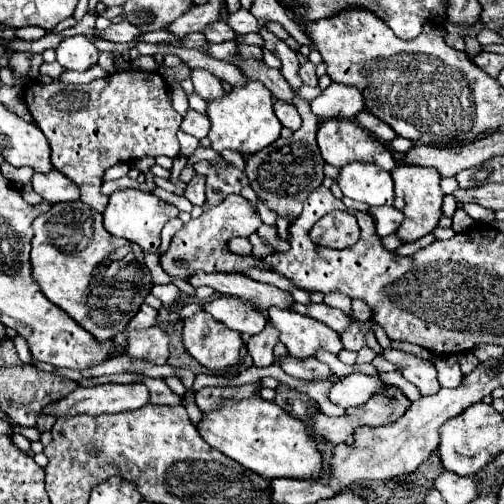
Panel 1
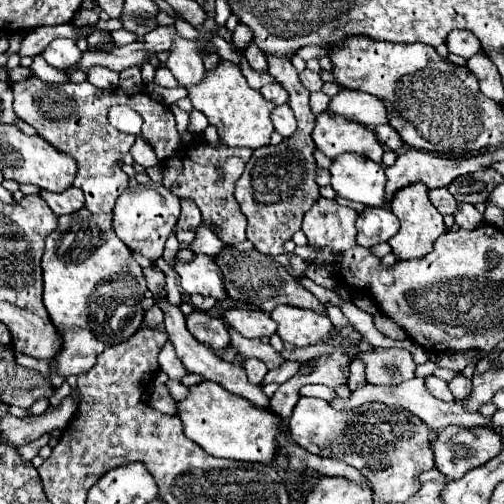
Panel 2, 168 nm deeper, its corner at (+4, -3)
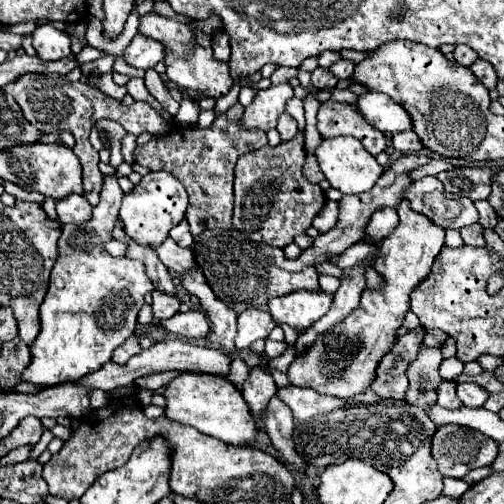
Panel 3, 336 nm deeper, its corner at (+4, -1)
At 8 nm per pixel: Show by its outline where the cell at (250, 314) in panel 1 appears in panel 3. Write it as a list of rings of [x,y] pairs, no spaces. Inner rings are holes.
[[[247,309],[237,317],[237,337],[235,337],[235,347],[247,349],[253,341],[257,339],[267,339],[267,335],[273,331],[275,321],[267,311],[261,309]]]

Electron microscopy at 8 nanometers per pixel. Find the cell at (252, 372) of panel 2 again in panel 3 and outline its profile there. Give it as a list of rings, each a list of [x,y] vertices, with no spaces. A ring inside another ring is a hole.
[[[253,367],[251,375],[241,387],[241,393],[251,409],[251,415],[255,419],[261,419],[261,415],[265,415],[265,403],[269,403],[269,399],[277,393],[277,387],[267,371]]]

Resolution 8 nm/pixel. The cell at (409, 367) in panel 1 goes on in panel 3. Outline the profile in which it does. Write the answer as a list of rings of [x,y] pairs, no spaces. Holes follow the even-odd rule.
[[[443,381],[443,383],[439,385],[437,395],[439,395],[437,403],[439,403],[441,407],[445,407],[445,409],[457,409],[457,407],[463,405],[463,403],[459,401],[457,393],[455,393],[455,383],[451,383],[451,381]]]

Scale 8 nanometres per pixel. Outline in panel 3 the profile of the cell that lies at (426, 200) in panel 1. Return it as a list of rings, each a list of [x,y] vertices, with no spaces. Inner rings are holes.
[[[401,201],[397,213],[399,225],[381,241],[381,255],[377,255],[377,263],[373,263],[373,269],[383,277],[383,285],[379,289],[365,289],[359,307],[337,327],[319,335],[317,343],[305,351],[309,357],[303,361],[295,359],[289,365],[287,377],[291,385],[311,387],[321,395],[349,399],[357,393],[365,393],[369,383],[373,383],[381,355],[397,341],[397,329],[403,325],[405,313],[409,311],[411,291],[431,273],[431,265],[445,243],[445,231],[433,225],[425,215],[411,211],[409,201]]]

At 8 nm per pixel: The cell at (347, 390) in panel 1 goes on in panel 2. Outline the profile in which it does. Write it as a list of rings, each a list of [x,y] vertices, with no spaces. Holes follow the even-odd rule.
[[[417,377],[405,381],[403,385],[369,385],[369,383],[365,383],[363,387],[357,387],[357,389],[351,393],[349,399],[335,397],[335,399],[331,401],[331,407],[337,409],[337,411],[345,411],[345,409],[357,409],[357,407],[361,407],[361,405],[365,405],[365,403],[383,403],[383,405],[403,407],[403,409],[407,409],[409,413],[417,415],[423,423],[427,423],[429,427],[433,427],[433,429],[437,429],[437,431],[443,431],[443,429],[449,427],[449,425],[463,425],[463,427],[467,427],[467,425],[473,425],[473,427],[491,425],[491,419],[485,419],[485,417],[481,417],[479,413],[467,413],[467,411],[465,411],[461,405],[457,405],[457,403],[445,403],[445,401],[439,401],[439,399],[431,397],[429,391],[427,391],[425,385],[423,385],[423,379],[417,379]]]

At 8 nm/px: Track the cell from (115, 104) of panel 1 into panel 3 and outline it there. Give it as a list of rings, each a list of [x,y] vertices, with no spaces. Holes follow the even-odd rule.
[[[25,73],[19,79],[15,79],[13,83],[5,85],[3,91],[15,97],[15,101],[19,103],[25,119],[33,127],[37,127],[39,131],[43,131],[43,133],[49,133],[49,131],[69,131],[69,133],[73,133],[73,137],[77,141],[73,151],[81,161],[83,183],[85,183],[85,199],[89,199],[91,205],[99,203],[99,191],[101,191],[101,185],[103,185],[103,173],[97,167],[99,165],[99,155],[89,143],[91,125],[95,125],[99,119],[113,119],[113,121],[119,121],[127,129],[127,133],[133,133],[133,135],[141,135],[143,131],[149,131],[151,135],[157,135],[161,131],[165,131],[165,127],[167,127],[165,119],[157,111],[153,111],[153,107],[147,105],[147,103],[135,101],[133,105],[125,107],[121,101],[103,95],[99,89],[95,89],[95,87],[83,83],[83,81],[73,83],[67,77],[57,75],[57,73]]]

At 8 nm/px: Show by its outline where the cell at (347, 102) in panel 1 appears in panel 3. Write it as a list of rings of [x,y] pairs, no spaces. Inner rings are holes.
[[[369,91],[361,95],[355,105],[361,111],[361,115],[381,133],[399,133],[413,129],[413,121],[409,119],[409,113],[389,95]]]

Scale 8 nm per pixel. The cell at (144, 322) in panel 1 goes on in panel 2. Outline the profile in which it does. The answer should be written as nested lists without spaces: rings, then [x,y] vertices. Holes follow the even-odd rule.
[[[153,305],[147,313],[145,313],[145,317],[143,317],[143,325],[147,325],[147,327],[157,327],[157,325],[161,325],[163,323],[163,313],[161,313],[161,309],[157,307],[157,305]]]

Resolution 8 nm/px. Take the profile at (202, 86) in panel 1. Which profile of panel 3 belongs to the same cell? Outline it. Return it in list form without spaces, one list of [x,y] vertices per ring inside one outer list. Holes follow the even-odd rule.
[[[155,11],[141,15],[139,33],[159,43],[165,43],[171,51],[177,51],[177,55],[185,55],[185,51],[189,53],[191,47],[195,45],[195,35],[191,33],[187,23],[161,17]]]

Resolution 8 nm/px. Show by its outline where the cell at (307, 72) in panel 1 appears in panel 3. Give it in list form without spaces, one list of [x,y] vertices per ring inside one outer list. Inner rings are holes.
[[[317,67],[313,73],[311,73],[311,83],[319,89],[333,89],[337,85],[337,77],[329,71],[329,69],[323,69],[323,67]]]

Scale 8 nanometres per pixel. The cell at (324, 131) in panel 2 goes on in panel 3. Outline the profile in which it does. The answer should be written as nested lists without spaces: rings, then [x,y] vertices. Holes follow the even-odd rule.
[[[321,103],[317,113],[317,129],[321,137],[357,137],[371,155],[379,155],[381,151],[385,151],[385,135],[365,123],[365,117],[351,103]]]

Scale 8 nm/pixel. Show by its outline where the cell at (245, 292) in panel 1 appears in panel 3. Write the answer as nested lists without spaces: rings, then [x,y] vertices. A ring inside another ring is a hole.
[[[167,237],[163,243],[159,243],[159,245],[153,247],[153,249],[157,251],[157,255],[159,255],[159,259],[163,261],[163,265],[165,265],[169,271],[177,273],[177,275],[189,271],[191,267],[197,267],[195,257],[193,257],[193,251],[179,247],[177,243],[173,243],[171,237]]]

